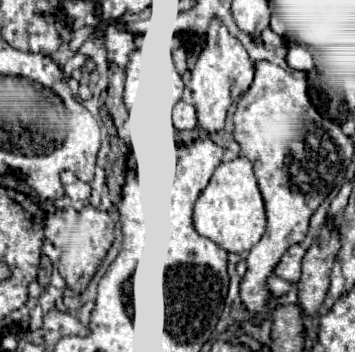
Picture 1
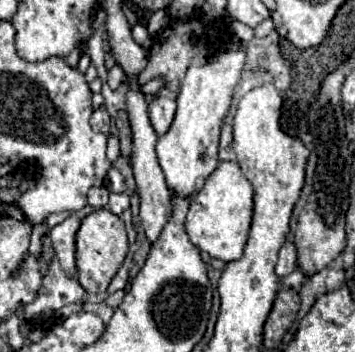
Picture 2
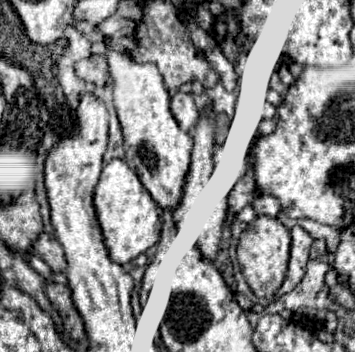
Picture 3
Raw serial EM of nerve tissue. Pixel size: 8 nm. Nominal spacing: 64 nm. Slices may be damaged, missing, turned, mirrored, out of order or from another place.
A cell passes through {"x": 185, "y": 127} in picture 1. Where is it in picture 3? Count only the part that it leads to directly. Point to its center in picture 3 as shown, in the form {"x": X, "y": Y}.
{"x": 185, "y": 113}

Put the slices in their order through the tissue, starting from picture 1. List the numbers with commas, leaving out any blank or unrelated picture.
1, 2, 3

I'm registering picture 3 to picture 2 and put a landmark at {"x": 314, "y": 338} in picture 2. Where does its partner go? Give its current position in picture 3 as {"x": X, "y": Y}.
{"x": 36, "y": 336}

